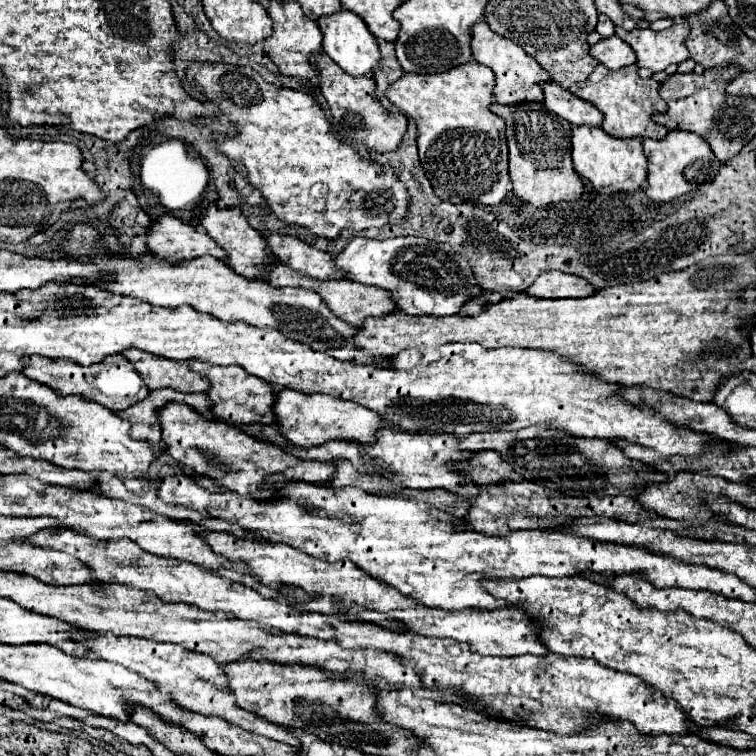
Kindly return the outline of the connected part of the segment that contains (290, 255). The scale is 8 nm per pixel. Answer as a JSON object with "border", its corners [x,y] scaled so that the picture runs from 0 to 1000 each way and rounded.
{"border":[[[354,310],[352,323],[360,331],[362,341],[368,341],[373,349],[389,354],[392,360],[399,360],[402,365],[418,368],[418,370],[437,370],[437,368],[452,368],[447,354],[442,352],[442,344],[434,333],[418,331],[389,312],[373,312],[373,310]]]}

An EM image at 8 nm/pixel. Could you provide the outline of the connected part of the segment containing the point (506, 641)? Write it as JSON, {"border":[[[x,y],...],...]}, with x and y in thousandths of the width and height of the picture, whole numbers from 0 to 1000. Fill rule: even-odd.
{"border":[[[680,802],[656,804],[656,807],[619,804],[619,807],[608,807],[608,810],[590,810],[590,815],[585,815],[585,844],[595,844],[595,841],[601,841],[601,847],[606,847],[606,849],[624,852],[632,865],[648,865],[648,868],[685,868],[685,865],[720,868],[720,865],[725,865],[722,854],[709,844],[709,831],[701,825],[696,812],[690,812]]]}

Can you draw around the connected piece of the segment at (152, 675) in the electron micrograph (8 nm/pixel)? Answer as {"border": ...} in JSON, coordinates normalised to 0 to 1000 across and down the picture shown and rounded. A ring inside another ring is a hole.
{"border":[[[119,839],[114,841],[114,857],[119,857],[119,870],[138,870],[153,878],[161,878],[164,884],[172,884],[175,889],[185,892],[188,897],[198,899],[201,905],[209,905],[214,915],[225,915],[230,921],[230,931],[241,931],[241,937],[251,937],[251,942],[262,942],[267,947],[294,947],[294,952],[304,952],[304,958],[315,958],[317,963],[325,963],[328,968],[394,987],[397,981],[373,960],[360,958],[333,942],[325,942],[310,931],[310,923],[304,921],[299,894],[294,889],[294,881],[286,878],[280,870],[246,860],[235,852],[222,849],[206,849],[193,844],[159,844],[151,839]]]}

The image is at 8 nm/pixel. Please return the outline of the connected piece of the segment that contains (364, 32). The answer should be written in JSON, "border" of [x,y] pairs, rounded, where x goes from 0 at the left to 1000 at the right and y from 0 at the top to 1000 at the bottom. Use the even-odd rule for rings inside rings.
{"border":[[[452,13],[447,19],[437,19],[437,21],[426,21],[421,26],[421,34],[429,45],[429,56],[426,63],[429,69],[463,101],[489,101],[500,85],[505,82],[505,71],[500,63],[497,50],[489,45],[489,40],[484,37],[481,26],[474,24],[468,16],[463,13]]]}

